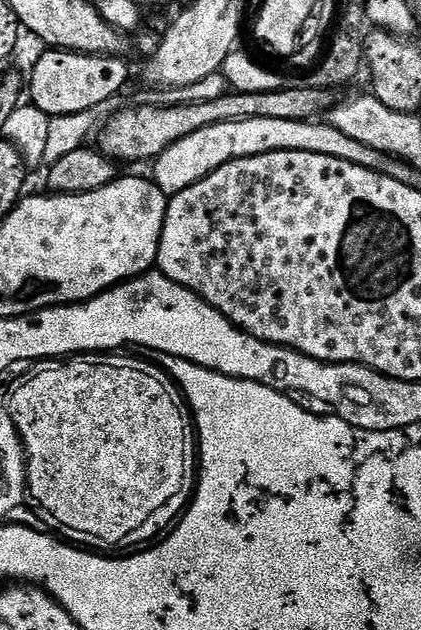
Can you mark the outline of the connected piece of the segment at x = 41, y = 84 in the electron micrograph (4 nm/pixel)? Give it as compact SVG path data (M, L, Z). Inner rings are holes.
M43 50L29 76L30 103L49 117L80 114L101 102L118 97L131 72L119 56L90 56L88 52Z

